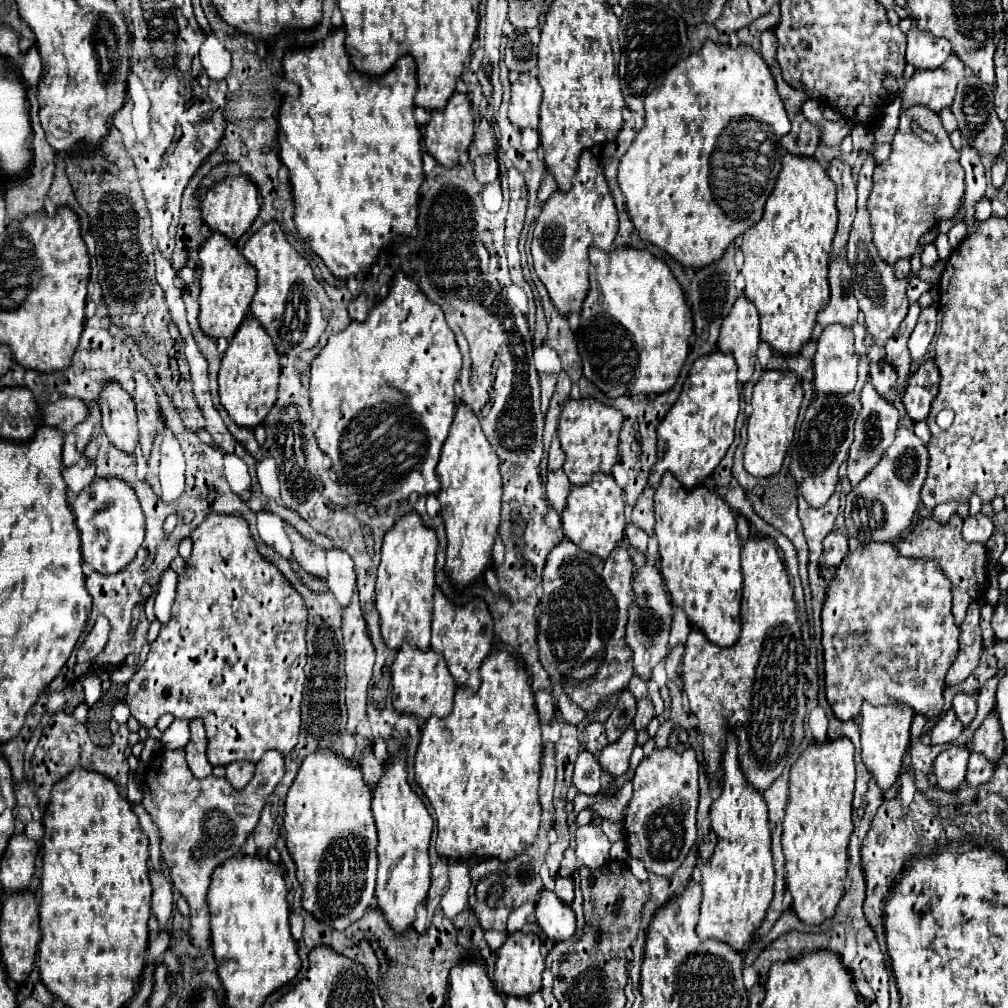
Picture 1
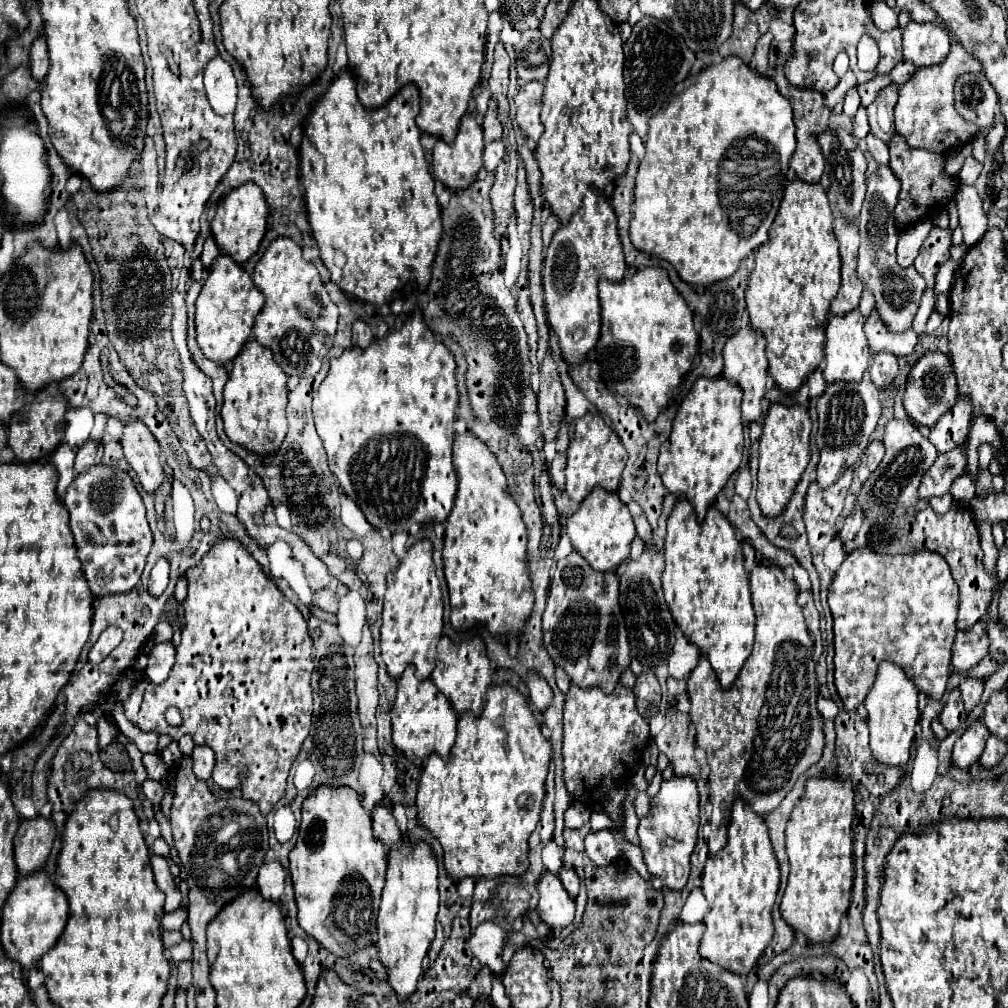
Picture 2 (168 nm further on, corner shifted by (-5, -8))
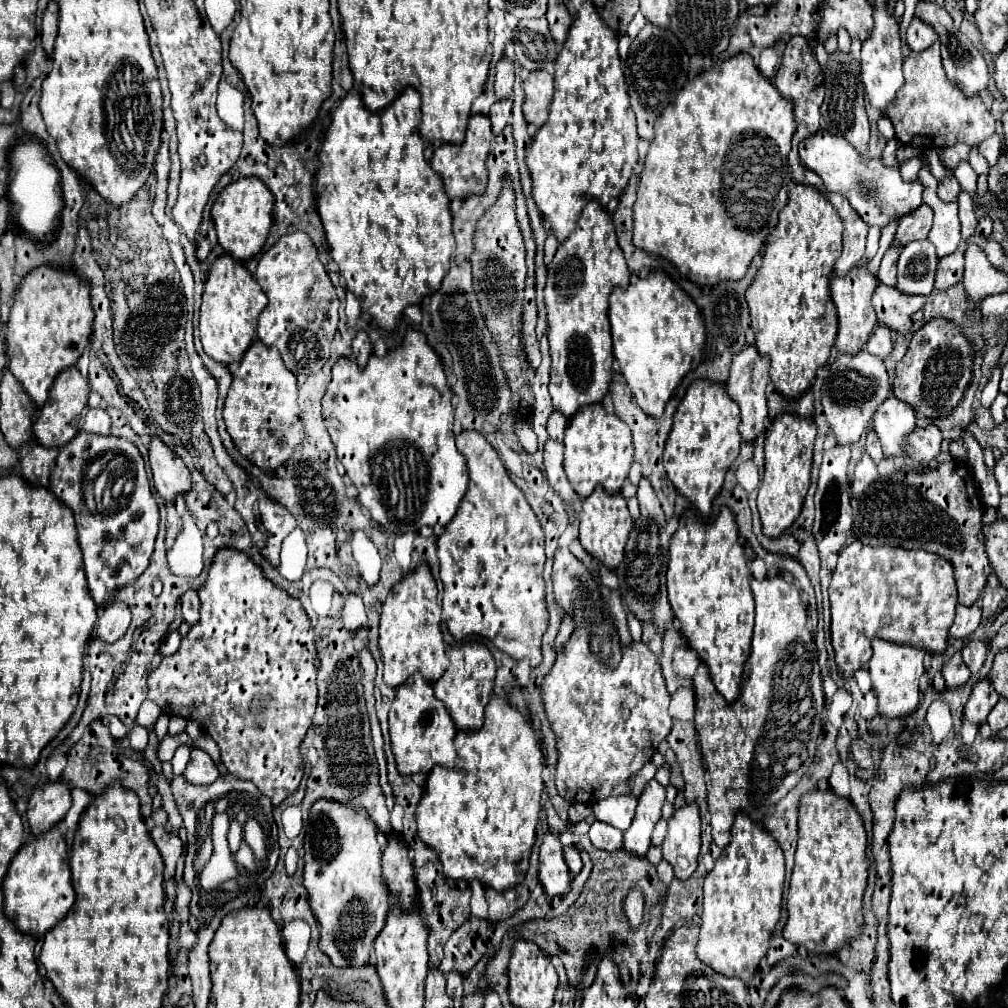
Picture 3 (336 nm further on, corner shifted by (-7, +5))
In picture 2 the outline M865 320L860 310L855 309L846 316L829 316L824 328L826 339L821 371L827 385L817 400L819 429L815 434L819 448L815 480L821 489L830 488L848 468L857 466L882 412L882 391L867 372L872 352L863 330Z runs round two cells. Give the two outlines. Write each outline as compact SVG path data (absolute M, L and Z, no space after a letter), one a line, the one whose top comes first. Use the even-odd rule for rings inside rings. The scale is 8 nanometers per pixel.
M855 309L847 313L846 316L829 316L825 331L824 361L821 368L822 374L827 384L835 381L855 383L863 379L864 373L868 371L872 352L863 330L866 318L862 316L860 310Z
M868 372L855 383L835 381L826 385L816 407L819 429L815 434L815 444L819 448L819 464L816 466L815 480L819 488L830 488L848 468L855 468L864 455L882 412L880 390L873 384Z

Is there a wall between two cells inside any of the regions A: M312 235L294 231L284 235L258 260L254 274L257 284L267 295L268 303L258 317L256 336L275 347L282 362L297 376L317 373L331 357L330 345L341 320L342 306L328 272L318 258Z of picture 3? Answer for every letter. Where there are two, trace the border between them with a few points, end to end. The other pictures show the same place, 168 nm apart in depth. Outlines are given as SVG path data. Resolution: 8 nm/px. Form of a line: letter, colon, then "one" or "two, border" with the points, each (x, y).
A: one

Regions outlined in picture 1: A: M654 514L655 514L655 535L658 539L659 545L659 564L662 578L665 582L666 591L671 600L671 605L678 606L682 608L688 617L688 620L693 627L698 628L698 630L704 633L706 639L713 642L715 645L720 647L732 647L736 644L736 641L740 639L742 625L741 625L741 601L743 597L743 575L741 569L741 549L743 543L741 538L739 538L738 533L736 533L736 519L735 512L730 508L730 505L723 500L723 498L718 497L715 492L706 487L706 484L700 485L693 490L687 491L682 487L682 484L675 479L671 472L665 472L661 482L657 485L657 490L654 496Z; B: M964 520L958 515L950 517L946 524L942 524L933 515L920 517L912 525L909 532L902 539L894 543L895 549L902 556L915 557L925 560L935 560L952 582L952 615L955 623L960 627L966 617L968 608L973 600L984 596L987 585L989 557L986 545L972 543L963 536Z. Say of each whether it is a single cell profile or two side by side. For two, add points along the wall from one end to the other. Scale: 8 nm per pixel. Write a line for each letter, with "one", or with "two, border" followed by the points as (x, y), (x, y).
A: one
B: one

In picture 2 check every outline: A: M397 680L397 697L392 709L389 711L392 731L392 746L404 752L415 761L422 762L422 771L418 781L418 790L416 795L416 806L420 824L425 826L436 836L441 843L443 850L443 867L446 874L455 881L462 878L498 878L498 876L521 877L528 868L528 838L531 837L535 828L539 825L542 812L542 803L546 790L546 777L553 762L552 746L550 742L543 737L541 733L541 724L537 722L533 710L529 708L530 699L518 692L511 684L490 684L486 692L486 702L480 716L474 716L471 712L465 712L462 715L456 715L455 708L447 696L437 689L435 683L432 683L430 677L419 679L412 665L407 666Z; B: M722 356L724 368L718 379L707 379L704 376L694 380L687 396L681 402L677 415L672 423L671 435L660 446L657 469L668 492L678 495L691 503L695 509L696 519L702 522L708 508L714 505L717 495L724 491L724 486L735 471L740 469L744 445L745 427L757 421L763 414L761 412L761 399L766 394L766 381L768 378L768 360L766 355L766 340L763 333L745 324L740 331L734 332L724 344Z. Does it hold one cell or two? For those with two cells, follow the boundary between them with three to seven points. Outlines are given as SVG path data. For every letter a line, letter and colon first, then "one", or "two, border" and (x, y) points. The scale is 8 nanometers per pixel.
A: two, border (458, 715), (455, 726), (455, 739), (448, 753), (443, 756), (433, 752), (422, 762)
B: two, border (721, 375), (734, 381), (742, 390), (741, 420), (745, 426)

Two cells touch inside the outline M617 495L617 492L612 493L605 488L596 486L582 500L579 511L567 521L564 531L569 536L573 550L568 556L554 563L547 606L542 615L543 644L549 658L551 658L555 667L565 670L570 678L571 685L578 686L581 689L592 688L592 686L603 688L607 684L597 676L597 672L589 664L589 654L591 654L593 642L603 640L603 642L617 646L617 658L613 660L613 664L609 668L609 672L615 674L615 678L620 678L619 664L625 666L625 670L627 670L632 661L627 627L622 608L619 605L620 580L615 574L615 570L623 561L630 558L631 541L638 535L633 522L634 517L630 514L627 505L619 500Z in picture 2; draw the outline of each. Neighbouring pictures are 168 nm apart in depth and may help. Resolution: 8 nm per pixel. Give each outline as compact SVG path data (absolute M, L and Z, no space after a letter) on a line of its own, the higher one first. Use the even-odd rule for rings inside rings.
M596 486L582 500L579 511L569 518L564 529L572 548L598 572L615 571L623 561L628 560L631 541L638 536L634 517L617 495L617 492L612 493Z
M573 549L568 556L554 563L547 606L542 615L543 644L553 665L565 670L570 684L586 689L592 686L603 688L603 682L589 664L591 646L597 640L617 646L617 658L609 672L619 676L619 664L630 667L632 650L627 627L619 605L620 580L615 571L595 571L583 556Z

